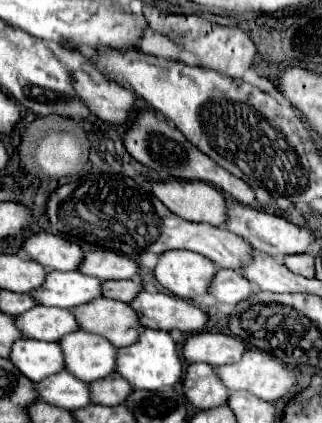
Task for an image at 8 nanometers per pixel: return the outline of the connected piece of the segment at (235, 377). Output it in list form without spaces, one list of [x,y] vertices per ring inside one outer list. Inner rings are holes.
[[[248,349],[240,363],[232,363],[232,365],[224,365],[224,367],[214,367],[218,379],[230,389],[230,391],[238,391],[244,389],[264,401],[278,401],[278,399],[288,399],[290,395],[296,393],[296,379],[288,375],[288,369],[280,363],[280,359],[272,359],[272,355],[258,351],[258,349]]]

